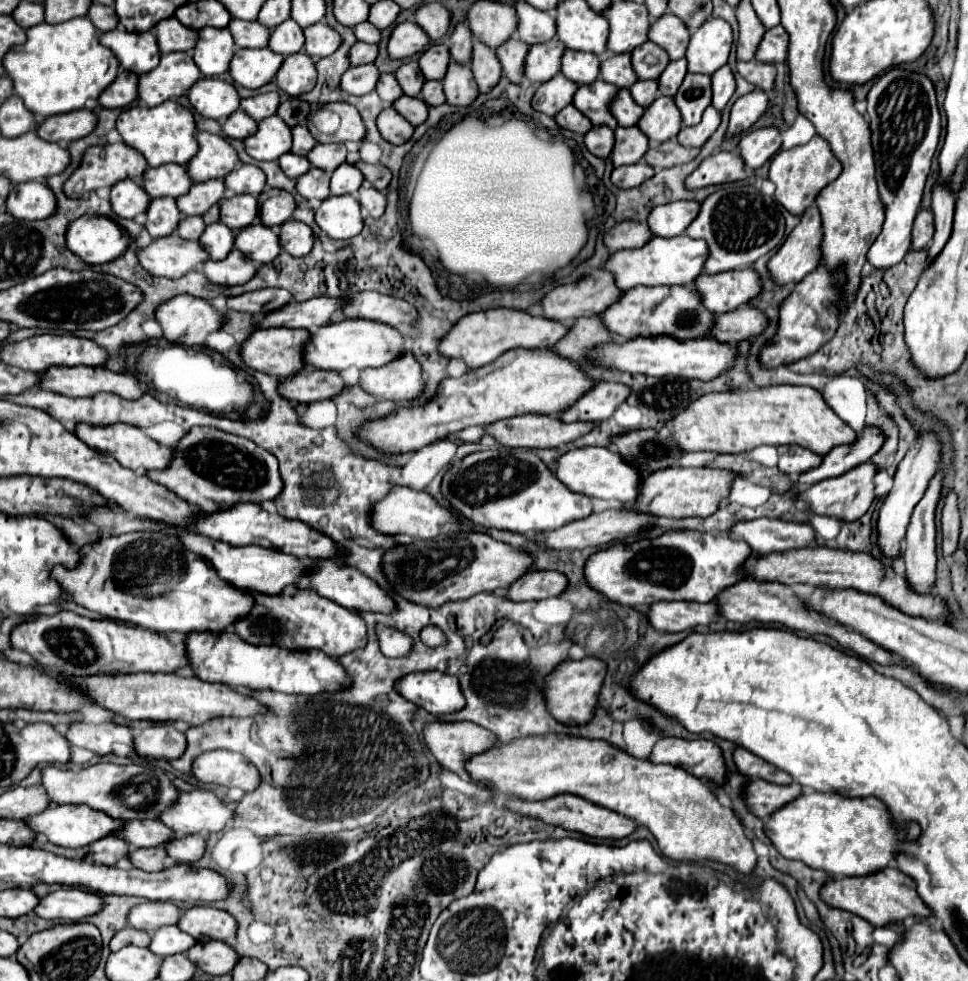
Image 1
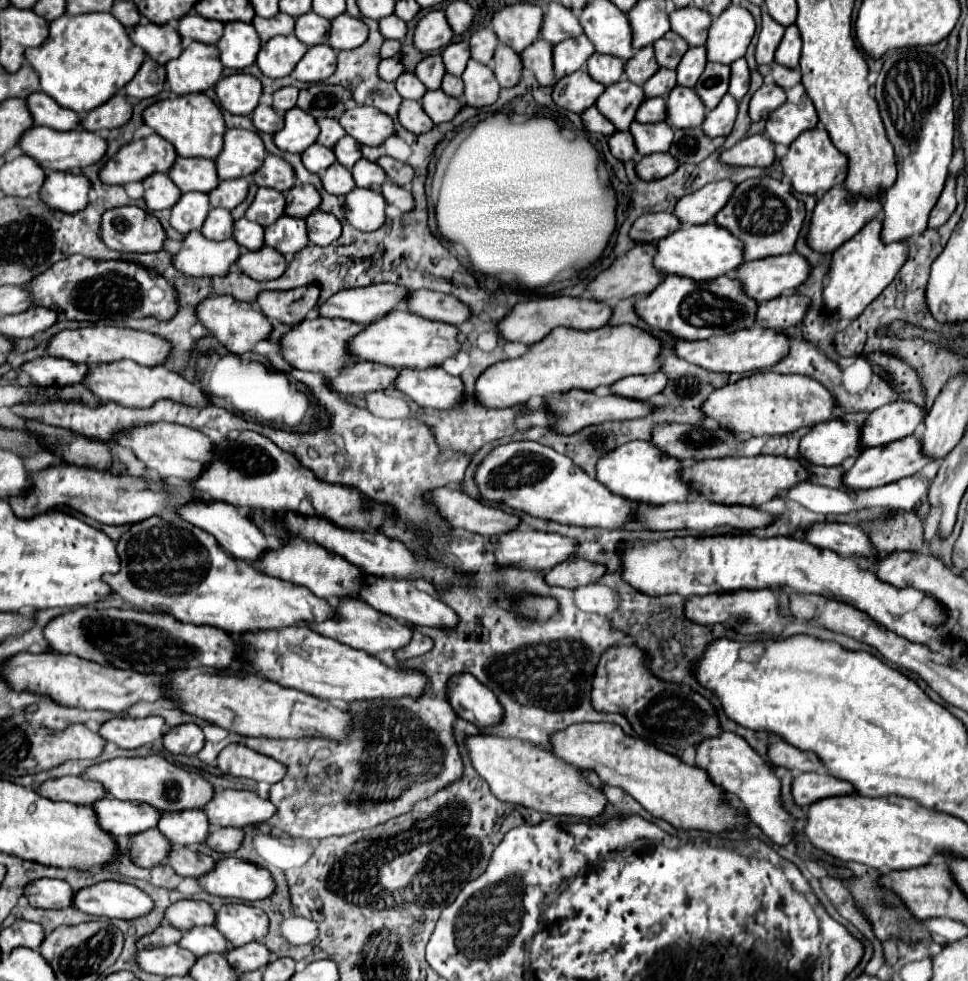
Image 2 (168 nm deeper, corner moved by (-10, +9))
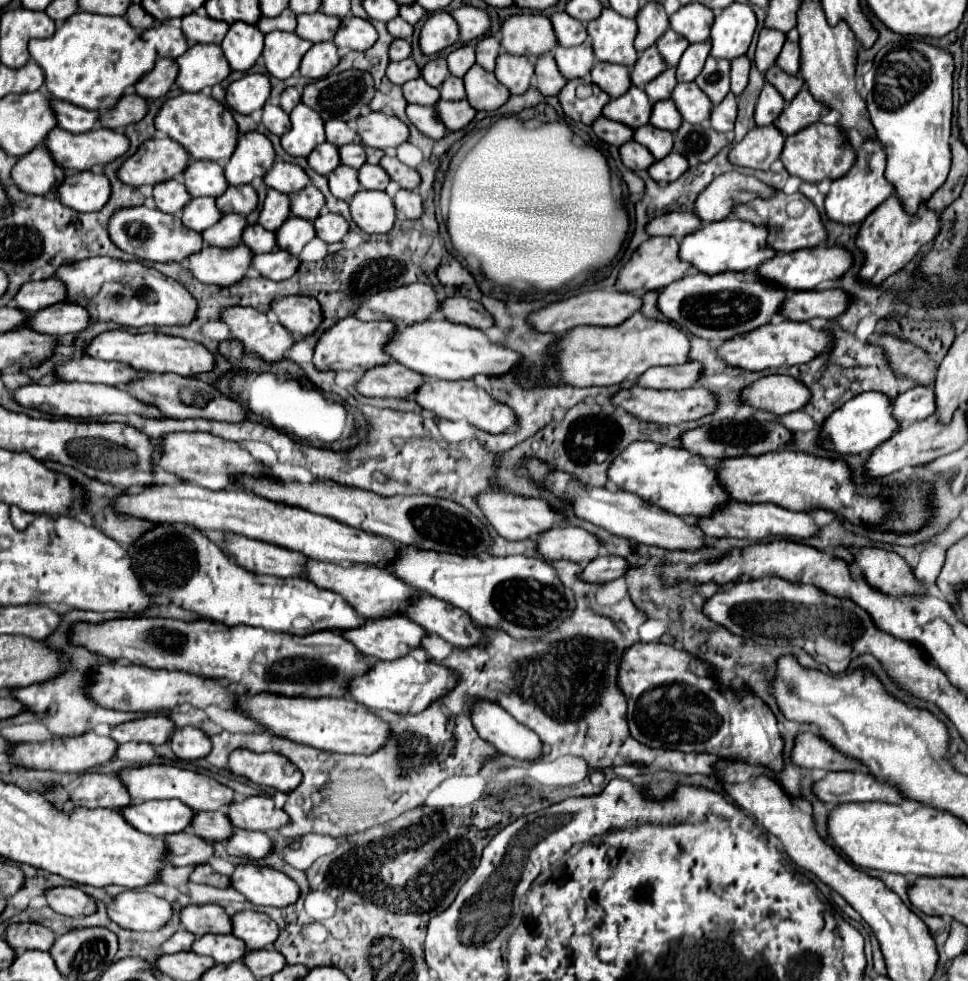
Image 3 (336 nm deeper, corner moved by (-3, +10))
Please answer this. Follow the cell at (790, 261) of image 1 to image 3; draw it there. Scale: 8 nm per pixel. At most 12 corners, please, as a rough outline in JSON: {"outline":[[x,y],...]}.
{"outline":[[864,142],[850,172],[832,182],[826,218],[862,222],[894,190],[886,154]]}

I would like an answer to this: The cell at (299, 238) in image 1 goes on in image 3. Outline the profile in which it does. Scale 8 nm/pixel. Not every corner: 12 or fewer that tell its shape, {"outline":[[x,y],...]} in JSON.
{"outline":[[322,210],[312,224],[328,244],[340,242],[348,222]]}

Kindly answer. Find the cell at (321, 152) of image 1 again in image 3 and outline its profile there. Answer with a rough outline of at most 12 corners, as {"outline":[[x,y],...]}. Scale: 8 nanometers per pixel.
{"outline":[[344,144],[342,164],[360,168],[366,162],[362,144]]}

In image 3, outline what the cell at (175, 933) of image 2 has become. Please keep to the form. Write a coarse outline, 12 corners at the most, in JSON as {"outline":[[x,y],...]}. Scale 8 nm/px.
{"outline":[[178,930],[172,938],[162,942],[164,954],[190,950],[196,936],[186,930]]}

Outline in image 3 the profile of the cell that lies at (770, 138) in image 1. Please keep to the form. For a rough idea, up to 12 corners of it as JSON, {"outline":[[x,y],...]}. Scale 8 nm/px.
{"outline":[[802,88],[786,104],[774,126],[784,134],[818,122],[828,114]]}

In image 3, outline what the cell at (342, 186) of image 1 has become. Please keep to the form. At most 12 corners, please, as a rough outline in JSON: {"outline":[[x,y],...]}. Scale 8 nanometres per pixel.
{"outline":[[364,164],[358,182],[366,190],[384,190],[390,176],[382,166]]}

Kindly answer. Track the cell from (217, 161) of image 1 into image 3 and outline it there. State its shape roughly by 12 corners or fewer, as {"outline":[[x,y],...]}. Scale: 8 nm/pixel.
{"outline":[[256,130],[240,134],[224,166],[232,186],[270,170],[274,148]]}

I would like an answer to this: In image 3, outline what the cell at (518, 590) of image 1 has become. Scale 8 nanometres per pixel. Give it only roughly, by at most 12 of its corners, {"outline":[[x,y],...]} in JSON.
{"outline":[[598,556],[578,574],[600,584],[620,578],[628,562],[620,556]]}

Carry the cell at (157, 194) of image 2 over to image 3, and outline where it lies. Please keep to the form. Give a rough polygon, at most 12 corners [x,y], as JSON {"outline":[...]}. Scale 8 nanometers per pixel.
{"outline":[[178,178],[154,184],[156,208],[176,214],[190,200]]}

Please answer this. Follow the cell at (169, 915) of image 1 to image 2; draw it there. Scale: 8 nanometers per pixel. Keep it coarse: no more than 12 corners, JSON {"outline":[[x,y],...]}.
{"outline":[[177,901],[165,921],[181,931],[213,925],[215,909],[205,901]]}

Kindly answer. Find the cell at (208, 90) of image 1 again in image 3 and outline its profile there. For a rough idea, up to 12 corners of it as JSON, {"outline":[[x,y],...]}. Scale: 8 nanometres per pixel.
{"outline":[[246,74],[226,88],[240,114],[264,106],[268,76]]}

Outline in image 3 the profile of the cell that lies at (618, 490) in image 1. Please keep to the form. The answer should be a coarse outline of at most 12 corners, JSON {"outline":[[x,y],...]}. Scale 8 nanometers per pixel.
{"outline":[[634,442],[608,480],[648,504],[702,518],[728,502],[684,448]]}

